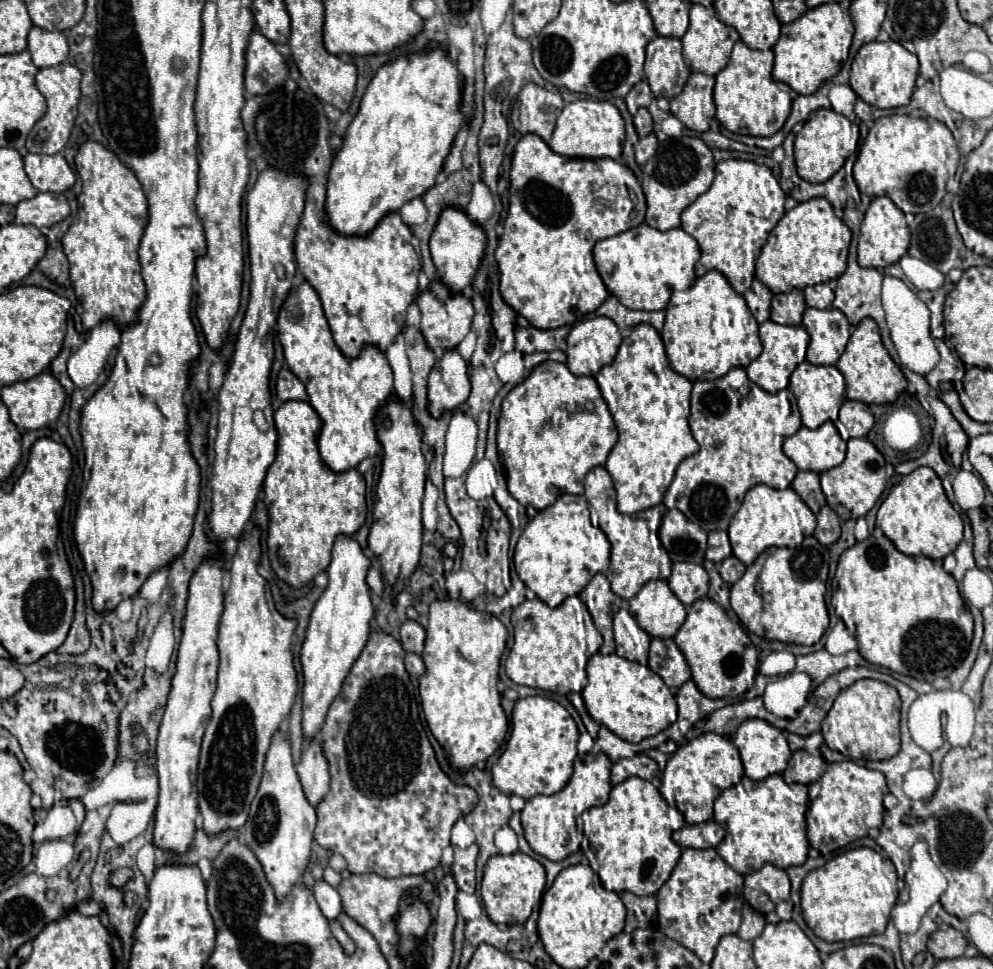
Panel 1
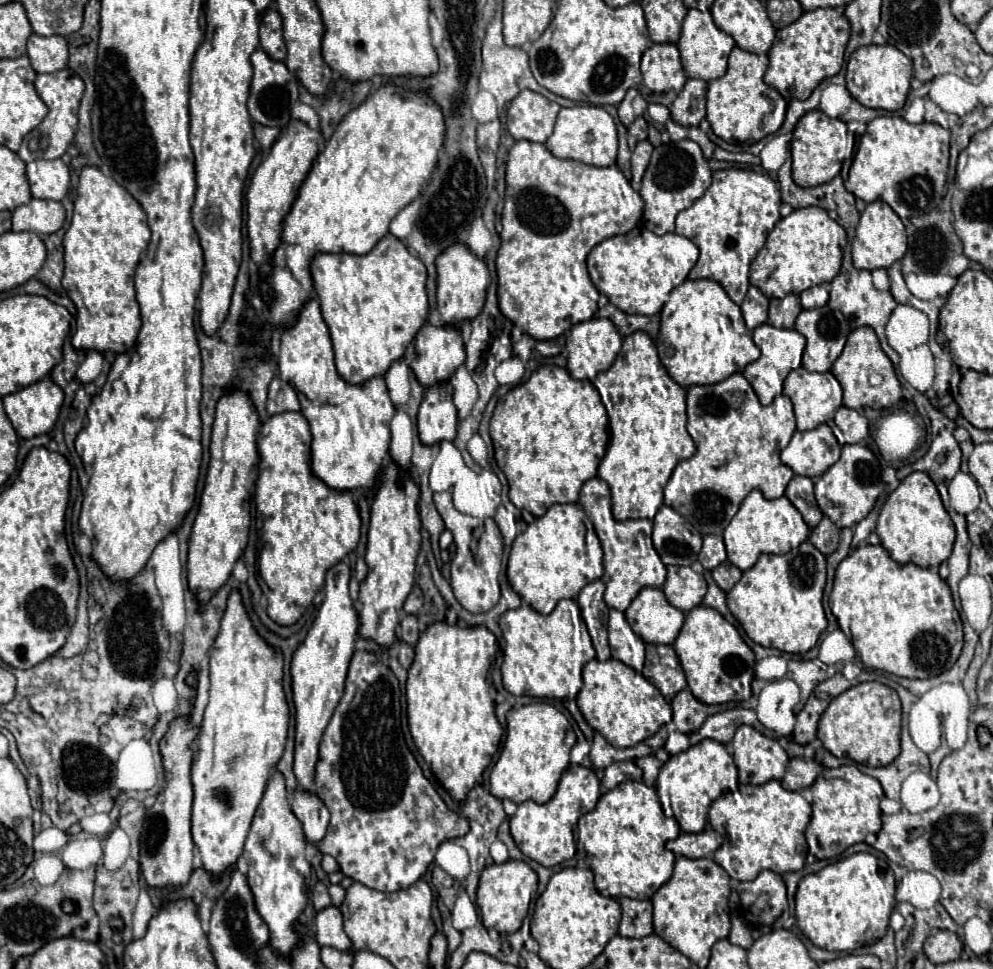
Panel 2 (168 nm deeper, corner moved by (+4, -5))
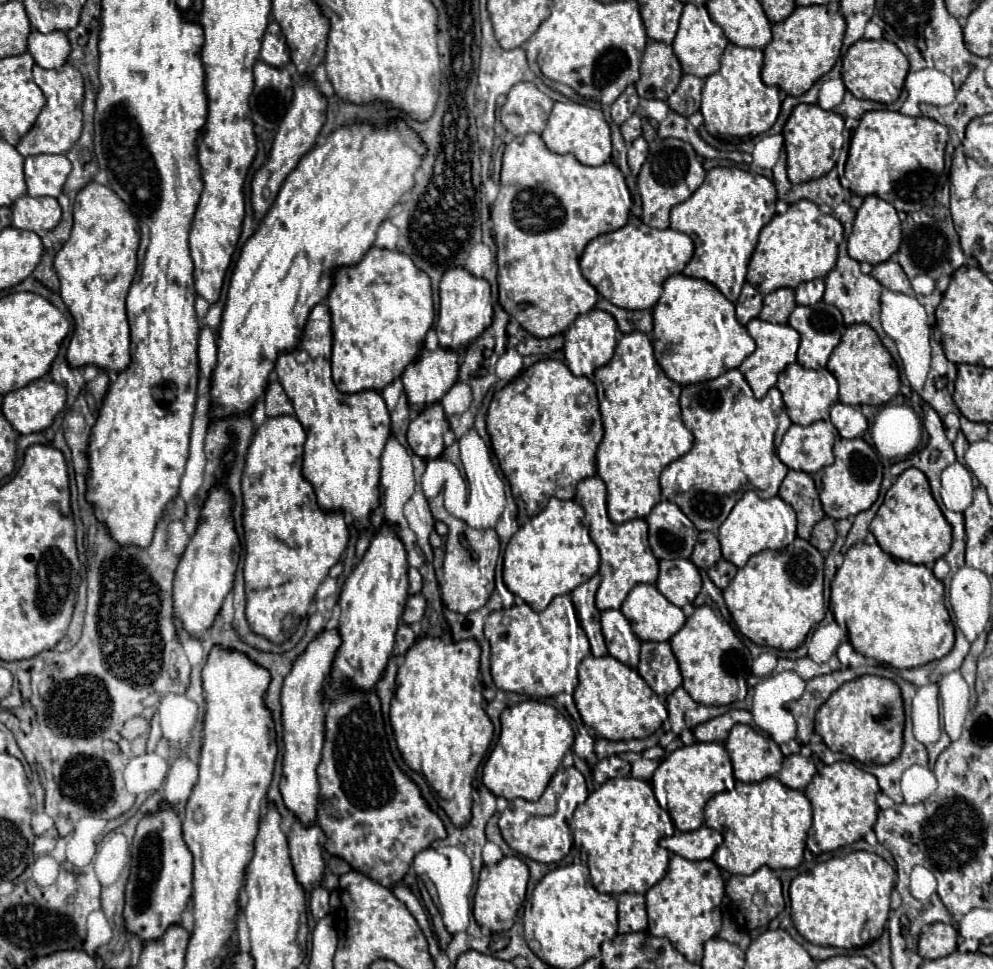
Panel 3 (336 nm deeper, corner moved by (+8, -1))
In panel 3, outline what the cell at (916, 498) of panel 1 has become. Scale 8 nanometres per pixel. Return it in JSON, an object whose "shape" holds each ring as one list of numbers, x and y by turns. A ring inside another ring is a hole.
{"shape":[[916,467,906,469,888,489,884,503,870,523,870,531,888,555,926,567,932,567,936,559,944,557,952,543,952,527,934,501,926,475]]}

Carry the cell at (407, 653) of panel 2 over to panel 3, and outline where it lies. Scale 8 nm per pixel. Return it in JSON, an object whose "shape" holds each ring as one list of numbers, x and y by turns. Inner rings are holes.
{"shape":[[400,623,398,631,396,631,396,649,400,651,400,655,404,655,404,653,408,651,408,647,410,647,414,641,416,641,416,639,414,639,412,629,410,629,408,625]]}

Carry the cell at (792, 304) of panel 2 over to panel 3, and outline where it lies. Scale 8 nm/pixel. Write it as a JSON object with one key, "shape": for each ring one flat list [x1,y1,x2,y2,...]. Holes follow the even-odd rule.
{"shape":[[776,289,764,295,764,307,760,317,768,323,788,323,790,313,796,307,794,291,792,289]]}

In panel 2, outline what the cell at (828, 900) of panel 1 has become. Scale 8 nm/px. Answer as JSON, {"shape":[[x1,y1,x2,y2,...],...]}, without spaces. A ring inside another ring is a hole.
{"shape":[[870,853,840,859,818,873,806,875,796,891,796,925,820,949,854,951,886,935,894,909,896,881,886,861]]}

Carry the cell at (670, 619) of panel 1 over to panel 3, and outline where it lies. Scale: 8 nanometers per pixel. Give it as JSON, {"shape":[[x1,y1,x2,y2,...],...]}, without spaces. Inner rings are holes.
{"shape":[[646,583,628,593,620,611,630,619,630,627,634,627,640,641,670,641,686,621,680,607,672,605,656,585]]}

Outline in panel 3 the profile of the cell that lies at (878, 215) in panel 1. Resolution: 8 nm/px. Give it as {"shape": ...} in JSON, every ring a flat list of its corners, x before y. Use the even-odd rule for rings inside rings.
{"shape":[[870,195,864,199,862,207,856,213,852,235,848,237,848,255,856,261,866,261,870,265,878,265,888,261,900,247,902,231,900,231,900,219,896,209,886,203,884,199,878,199,876,195]]}

